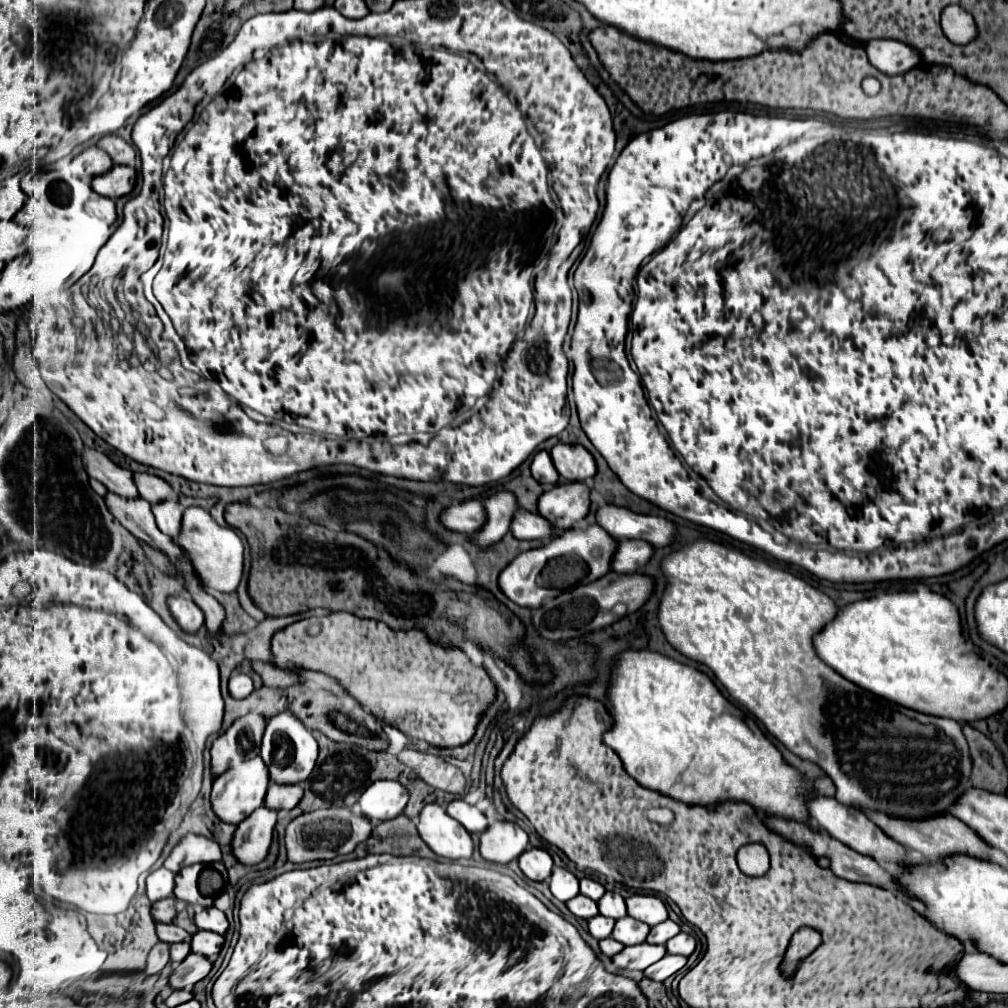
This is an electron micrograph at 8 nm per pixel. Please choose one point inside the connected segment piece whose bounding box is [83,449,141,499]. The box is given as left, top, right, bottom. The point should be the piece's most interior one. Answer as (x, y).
(117, 480)

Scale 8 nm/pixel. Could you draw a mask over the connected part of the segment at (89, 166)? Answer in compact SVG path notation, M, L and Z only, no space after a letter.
M89 147L71 161L71 171L83 181L91 181L95 175L103 175L111 167L113 167L111 157L99 147Z

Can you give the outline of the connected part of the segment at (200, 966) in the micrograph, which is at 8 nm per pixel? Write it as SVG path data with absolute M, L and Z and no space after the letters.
M189 953L171 973L169 985L173 989L187 989L191 991L197 981L201 981L211 971L211 961L207 961L203 955Z

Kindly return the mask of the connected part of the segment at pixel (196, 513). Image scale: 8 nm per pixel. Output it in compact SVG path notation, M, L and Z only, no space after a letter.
M187 507L183 513L181 535L173 541L183 549L187 549L187 555L195 567L195 573L203 579L205 587L211 587L223 593L237 591L243 577L245 545L233 527L219 525L203 507Z

